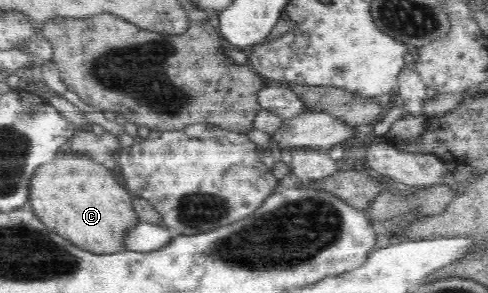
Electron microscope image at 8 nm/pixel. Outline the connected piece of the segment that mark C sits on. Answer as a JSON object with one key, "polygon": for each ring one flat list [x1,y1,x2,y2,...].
{"polygon":[[69,150,59,152,53,162,45,162,35,170,34,178,30,183,28,204,47,227,75,246,93,254,115,254,127,250,123,238,127,236,131,226,135,226,139,221,132,205,132,195,117,183,103,162]]}

